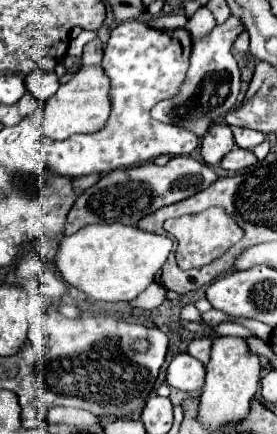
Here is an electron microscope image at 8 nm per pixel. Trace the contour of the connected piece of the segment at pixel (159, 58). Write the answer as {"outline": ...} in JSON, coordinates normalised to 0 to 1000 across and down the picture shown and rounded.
{"outline":[[[448,48],[433,53],[375,113],[375,168],[397,182],[397,214],[404,214],[404,260],[383,279],[383,288],[347,302],[347,306],[282,306],[260,311],[231,325],[173,325],[166,316],[144,329],[144,362],[152,371],[173,371],[173,394],[209,403],[209,408],[303,408],[303,403],[383,403],[412,389],[462,389],[484,380],[505,380],[520,371],[563,366],[570,357],[686,357],[700,348],[700,339],[715,334],[715,311],[664,297],[664,293],[635,293],[614,283],[578,283],[556,279],[542,270],[542,251],[563,242],[563,233],[592,233],[592,228],[621,228],[650,214],[650,200],[671,182],[679,154],[686,154],[686,108],[693,108],[693,90],[686,76],[671,76],[671,67],[621,67],[621,71],[578,71],[578,67],[549,67],[513,48]]]}

